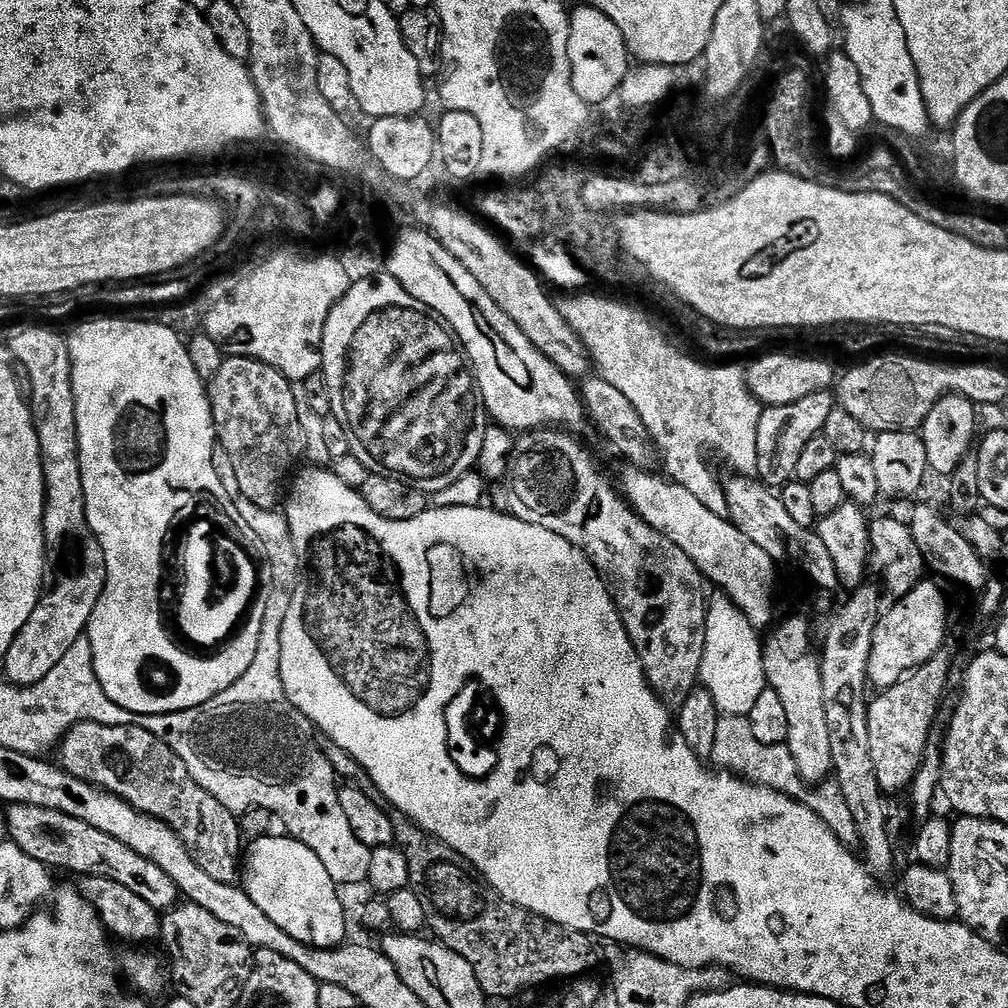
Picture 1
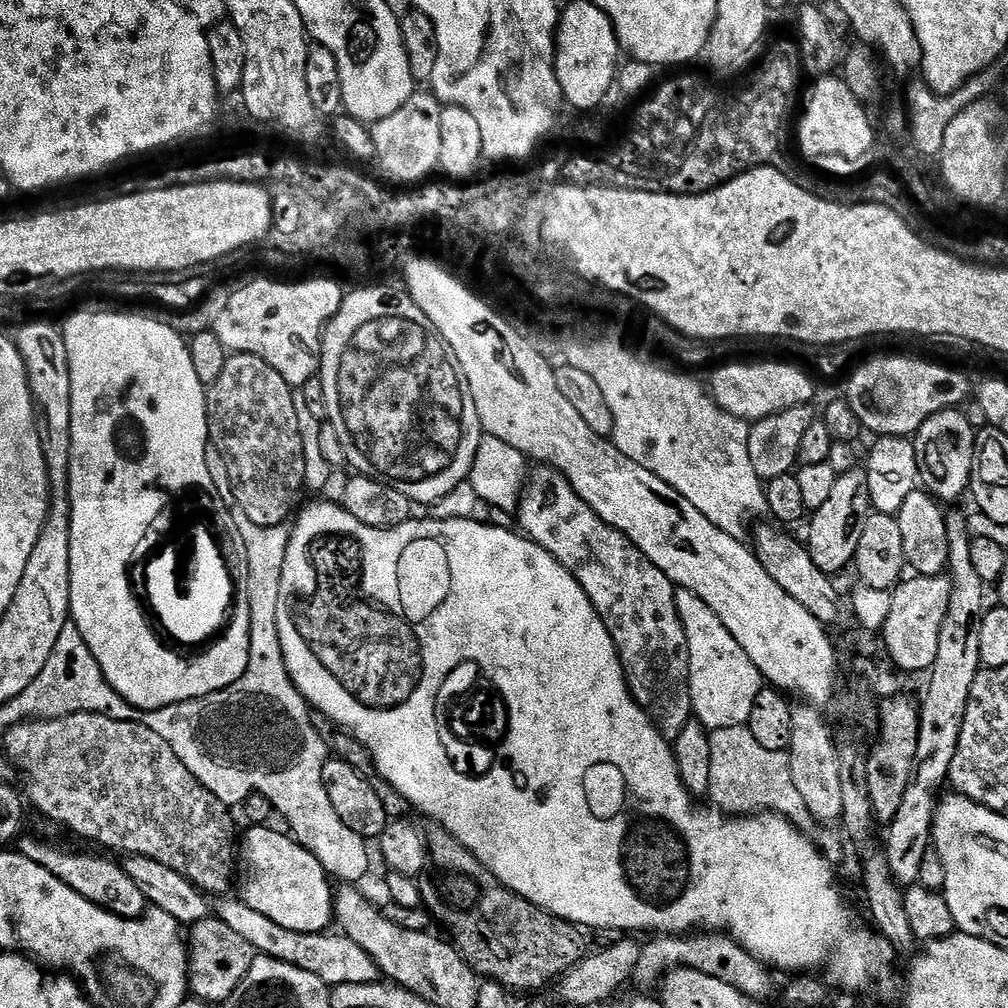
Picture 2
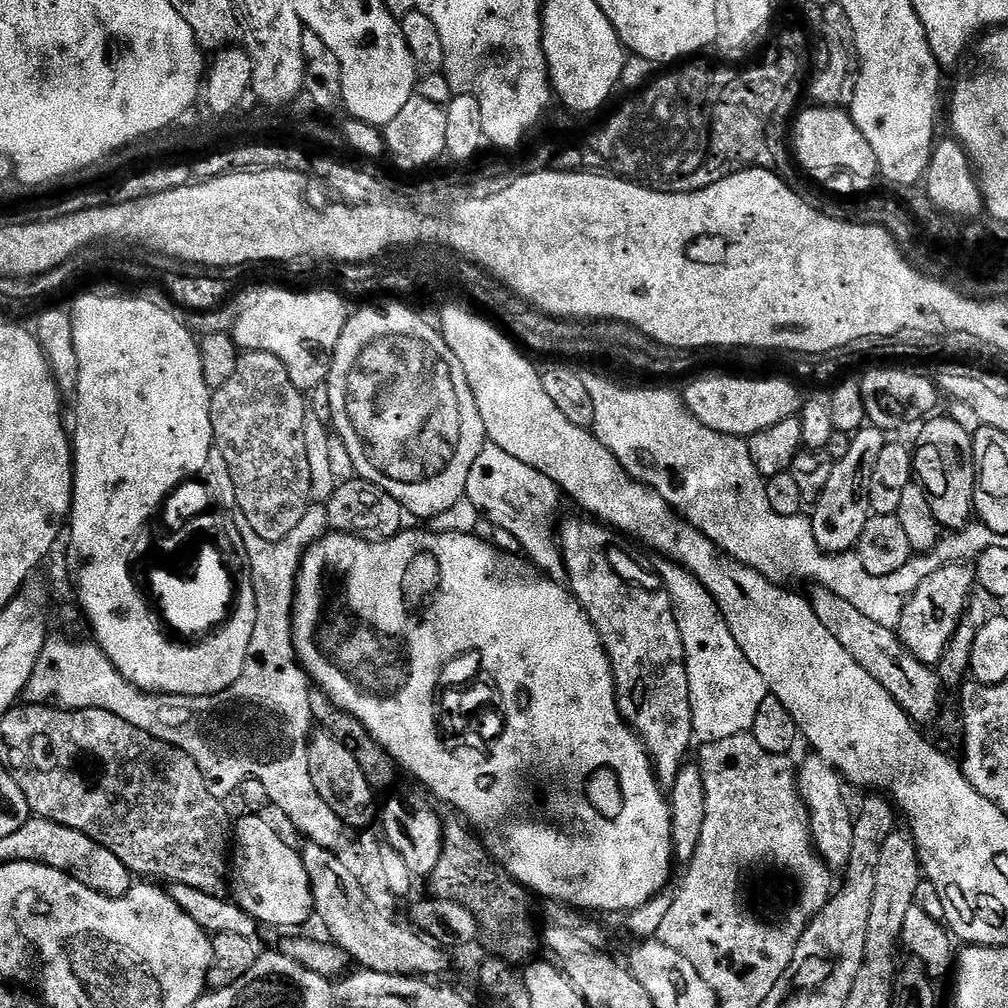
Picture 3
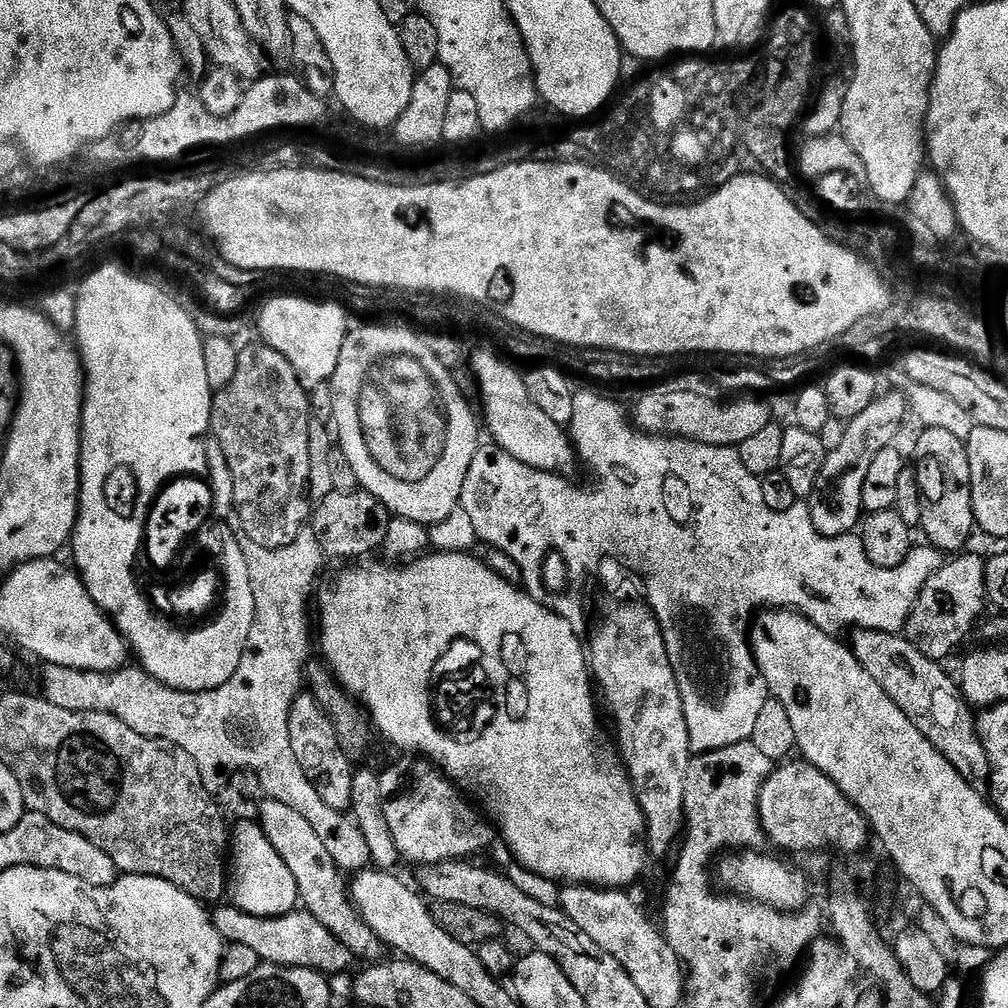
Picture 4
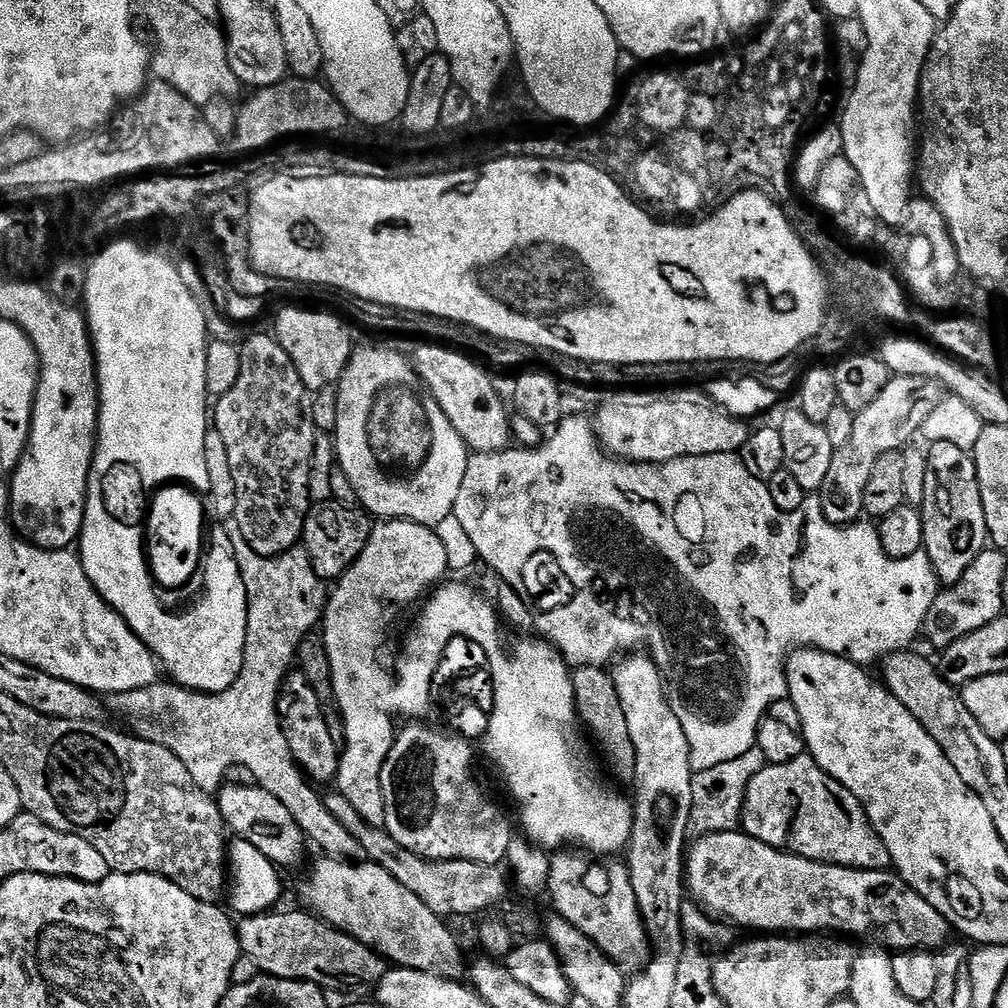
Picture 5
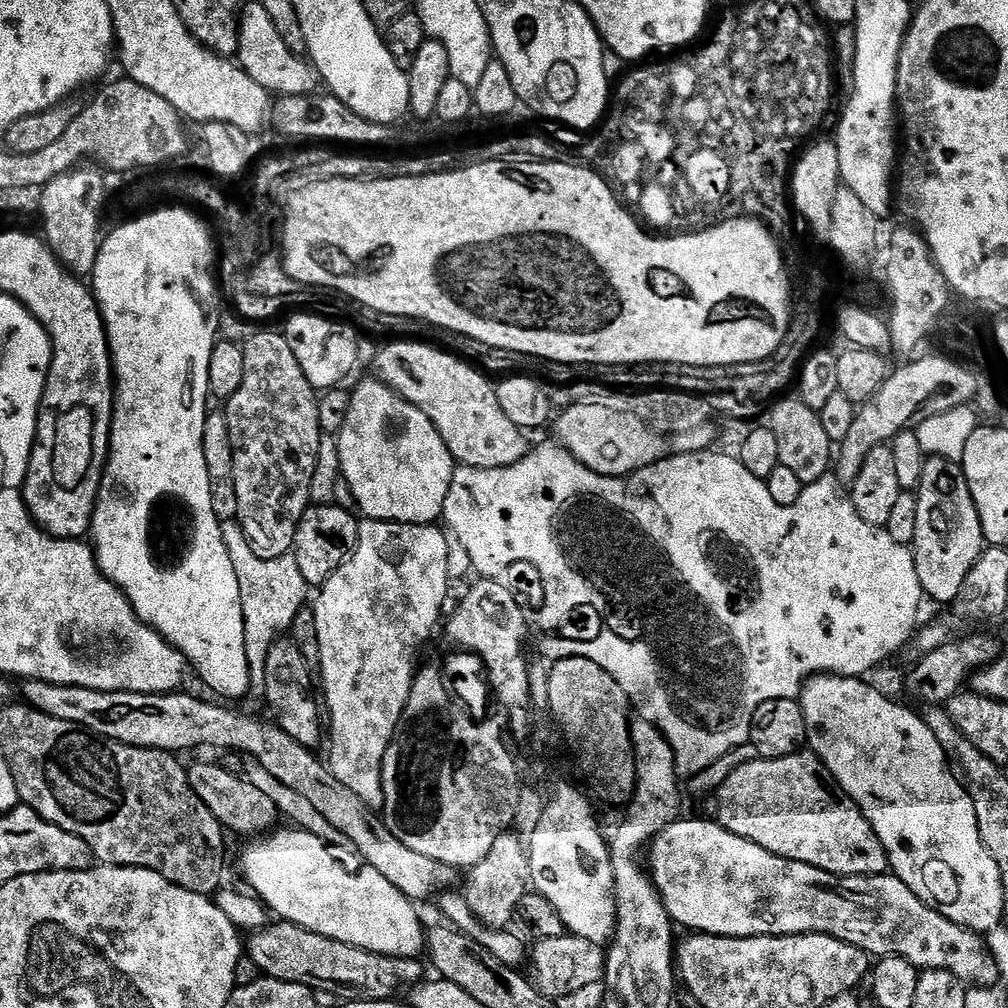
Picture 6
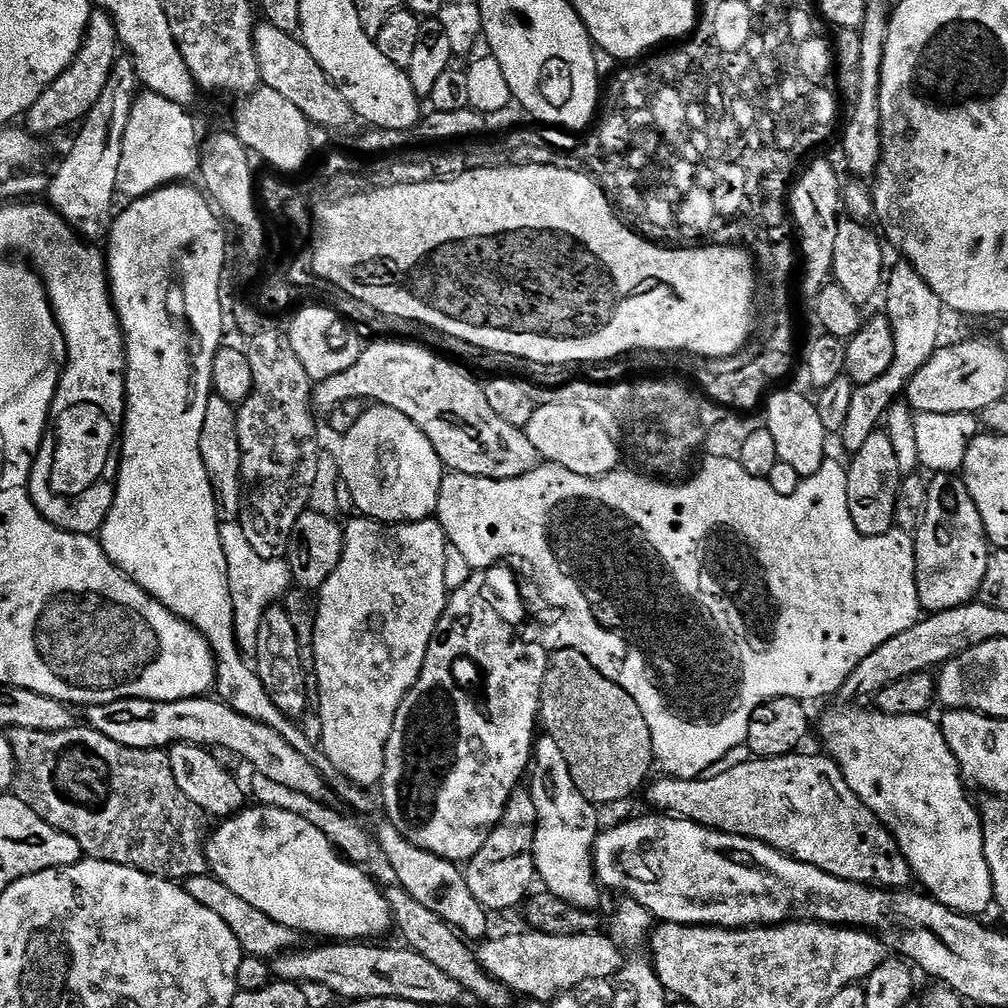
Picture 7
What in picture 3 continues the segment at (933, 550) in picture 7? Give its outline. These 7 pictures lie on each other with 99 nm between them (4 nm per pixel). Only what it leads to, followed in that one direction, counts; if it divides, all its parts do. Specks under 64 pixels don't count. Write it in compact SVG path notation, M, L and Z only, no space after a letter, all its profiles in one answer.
M951 418L936 419L929 419L923 425L925 428L916 440L914 476L928 495L930 510L934 510L934 518L940 523L941 529L959 530L974 516L976 463L972 453L973 433L962 430L962 426Z

